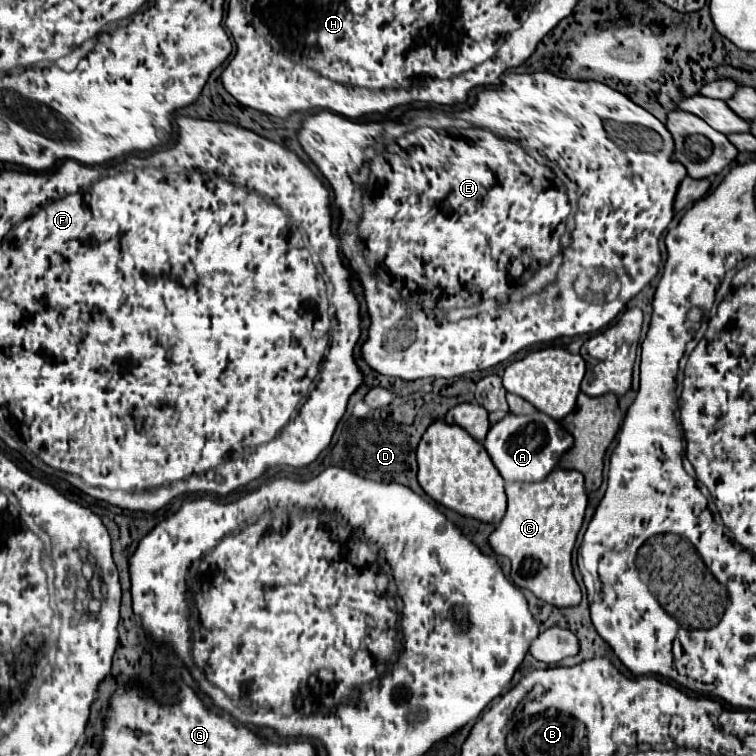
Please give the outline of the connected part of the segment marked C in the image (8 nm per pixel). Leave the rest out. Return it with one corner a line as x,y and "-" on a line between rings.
556,468
542,482
506,484
506,496
508,510
498,528
490,534
488,542
496,554
510,558
510,576
514,584
530,590
536,598
552,606
578,606
582,594
578,582
574,580
570,558
588,504
584,476
578,470

